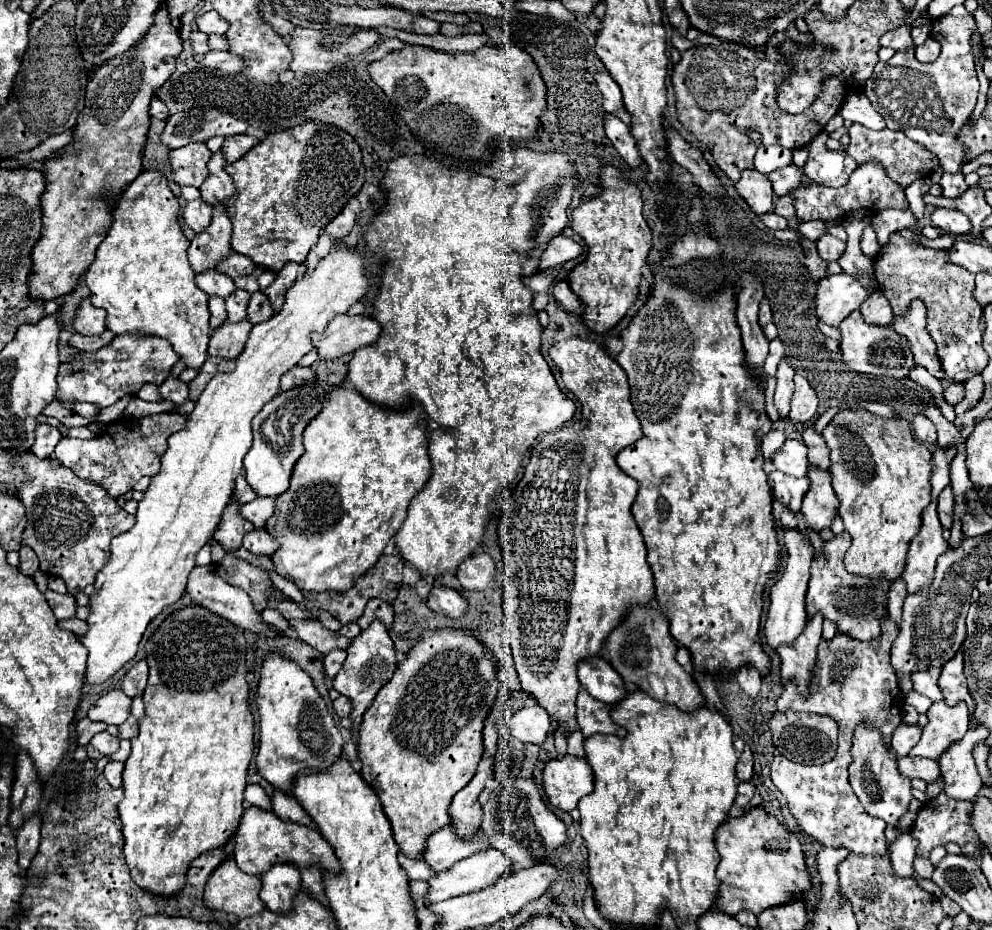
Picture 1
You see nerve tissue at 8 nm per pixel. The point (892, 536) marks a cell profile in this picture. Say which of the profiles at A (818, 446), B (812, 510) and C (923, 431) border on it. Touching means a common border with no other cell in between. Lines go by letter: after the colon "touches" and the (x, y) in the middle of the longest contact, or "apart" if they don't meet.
A: touches (828, 448)
B: touches (834, 492)
C: touches (916, 436)

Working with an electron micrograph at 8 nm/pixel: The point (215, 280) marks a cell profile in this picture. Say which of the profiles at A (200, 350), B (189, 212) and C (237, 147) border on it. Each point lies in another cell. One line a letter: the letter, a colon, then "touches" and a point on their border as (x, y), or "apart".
A: touches (199, 286)
B: apart
C: apart

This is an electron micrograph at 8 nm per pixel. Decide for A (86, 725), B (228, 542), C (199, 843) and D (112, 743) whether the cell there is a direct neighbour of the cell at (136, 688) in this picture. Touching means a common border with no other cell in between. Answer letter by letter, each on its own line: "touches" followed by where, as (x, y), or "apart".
A: apart
B: apart
C: touches (147, 675)
D: apart

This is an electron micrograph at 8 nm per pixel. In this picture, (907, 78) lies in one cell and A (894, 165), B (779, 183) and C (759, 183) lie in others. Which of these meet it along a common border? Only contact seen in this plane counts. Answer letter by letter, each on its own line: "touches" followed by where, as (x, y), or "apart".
A: touches (916, 142)
B: apart
C: apart

